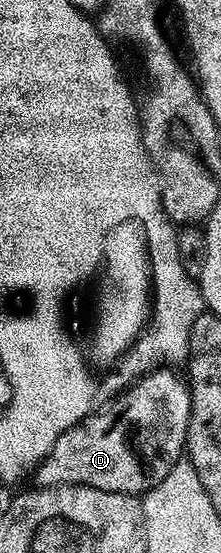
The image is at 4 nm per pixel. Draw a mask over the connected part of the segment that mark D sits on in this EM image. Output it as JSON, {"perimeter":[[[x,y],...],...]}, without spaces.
{"perimeter":[[[155,369],[149,375],[134,380],[121,395],[99,407],[72,429],[62,430],[50,454],[33,468],[32,478],[39,487],[59,487],[67,483],[77,487],[91,487],[108,493],[141,496],[160,483],[175,462],[180,459],[186,445],[186,425],[190,416],[190,388],[187,380],[170,371]]]}

